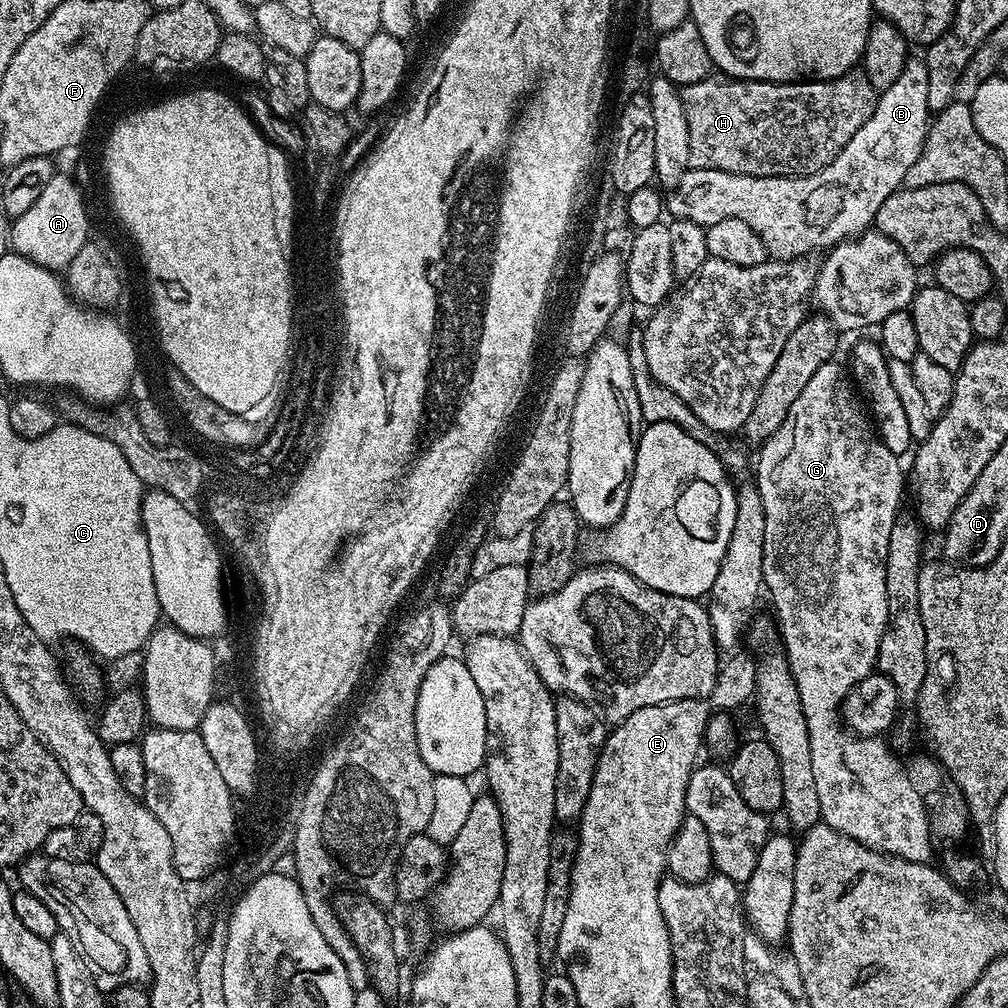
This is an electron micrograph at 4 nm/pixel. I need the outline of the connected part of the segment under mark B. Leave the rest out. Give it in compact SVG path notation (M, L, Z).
M909 58L906 66L902 70L902 74L898 74L898 82L894 82L894 86L883 89L876 97L876 109L874 114L870 114L868 121L862 126L862 130L858 130L858 134L854 134L854 138L850 138L850 142L846 142L844 149L836 155L834 162L830 162L822 170L818 170L809 176L743 176L742 174L730 174L722 170L710 170L709 168L689 168L682 180L678 182L678 186L669 189L664 198L664 206L669 217L678 220L689 220L695 224L703 224L705 226L725 220L733 216L742 222L746 222L746 226L750 226L750 230L754 230L754 234L758 234L758 238L762 238L762 242L766 246L769 257L778 260L795 260L797 258L807 257L812 254L815 248L824 247L824 250L831 250L836 245L841 244L844 240L851 240L860 235L861 232L869 231L873 227L878 210L882 206L882 202L886 202L886 198L890 198L890 194L894 194L904 184L906 178L906 170L910 170L910 166L914 166L914 162L918 162L918 158L924 149L924 139L928 136L928 126L930 123L930 113L928 111L928 87L926 74L926 66L923 59Z

